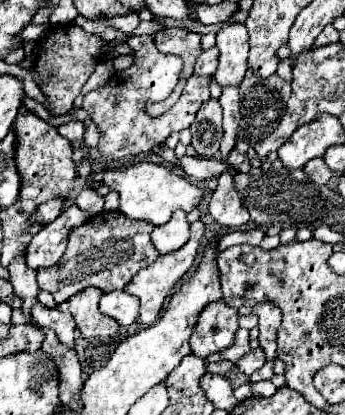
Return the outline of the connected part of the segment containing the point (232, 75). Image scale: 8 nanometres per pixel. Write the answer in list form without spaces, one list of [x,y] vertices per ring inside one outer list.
[[[230,16],[222,22],[222,28],[216,34],[216,48],[220,50],[218,68],[214,78],[220,86],[234,84],[238,86],[246,72],[246,56],[248,56],[248,30],[242,22],[236,22]]]

